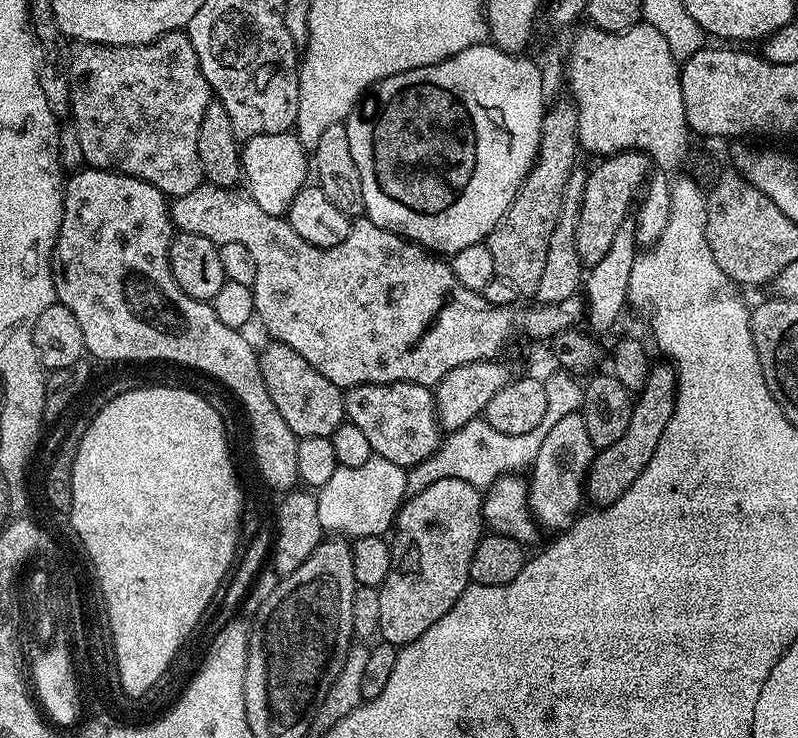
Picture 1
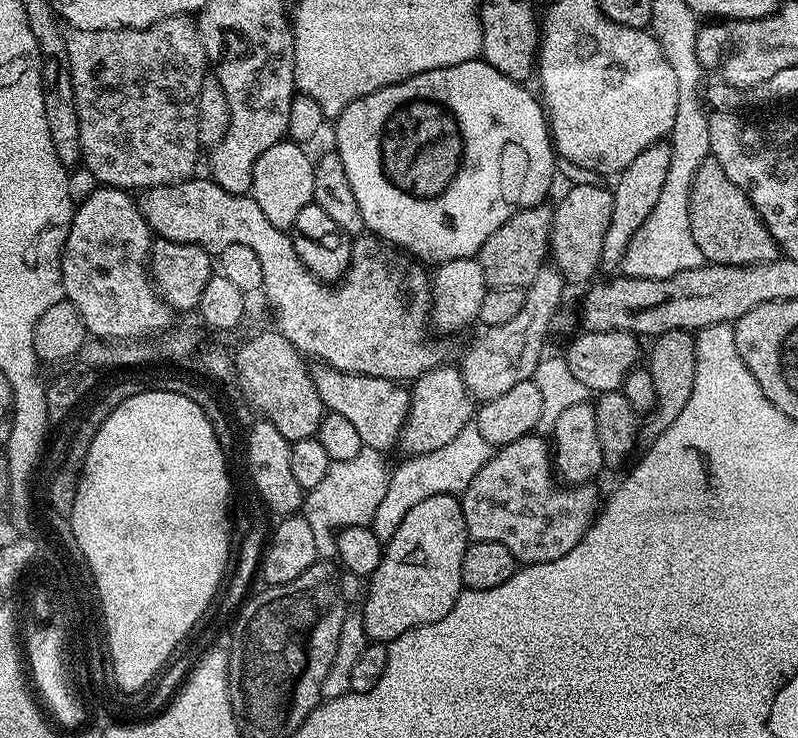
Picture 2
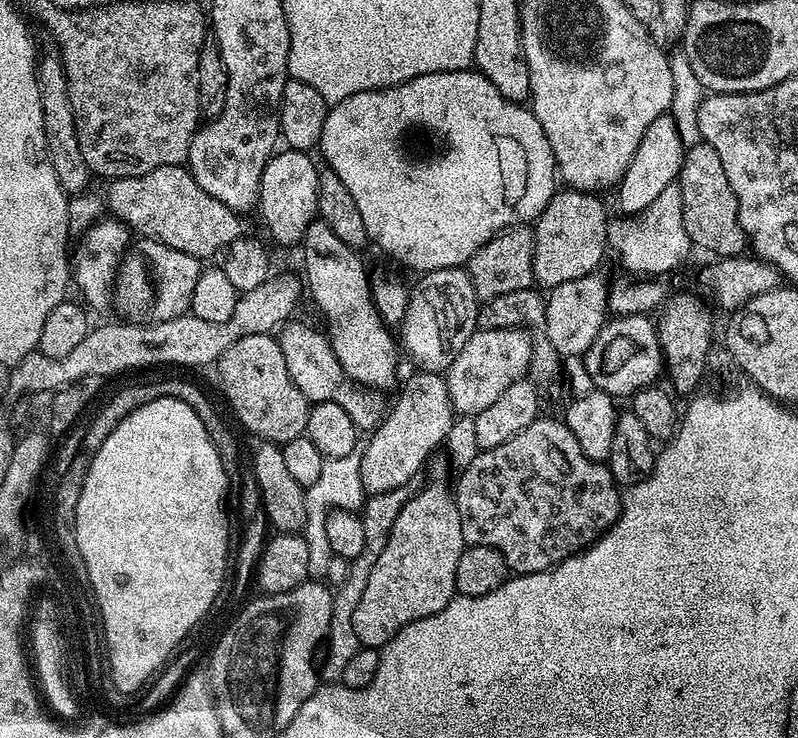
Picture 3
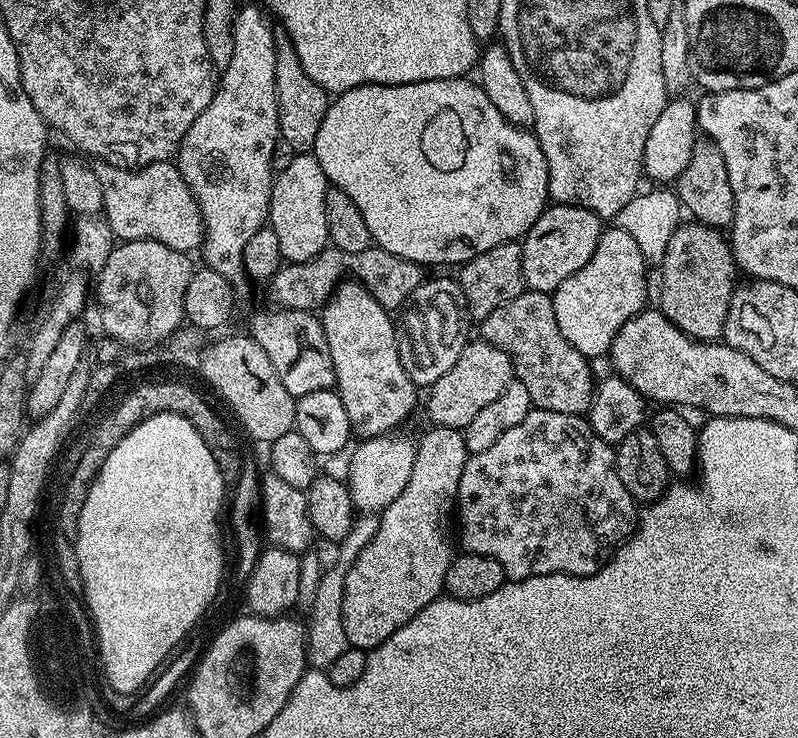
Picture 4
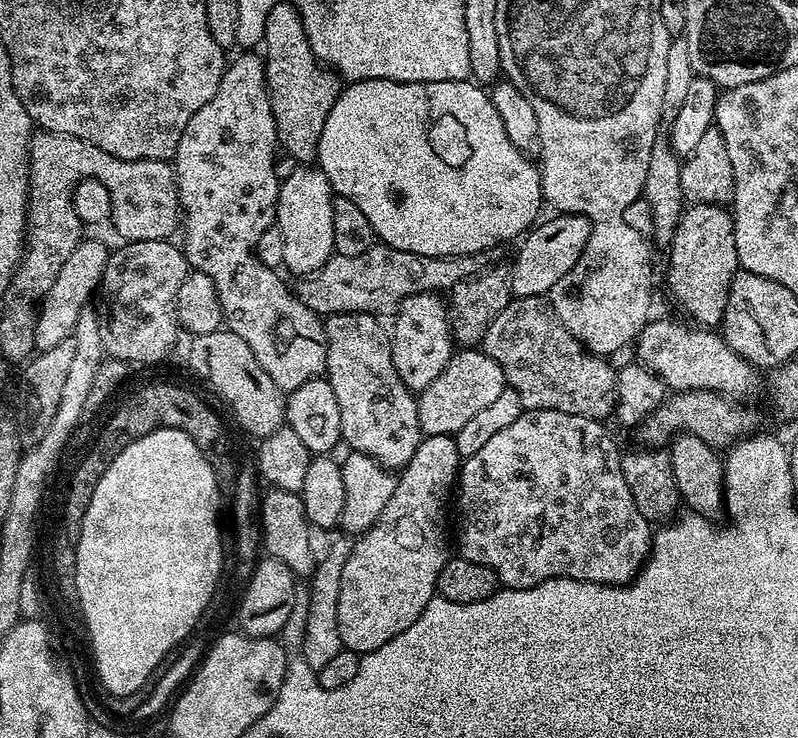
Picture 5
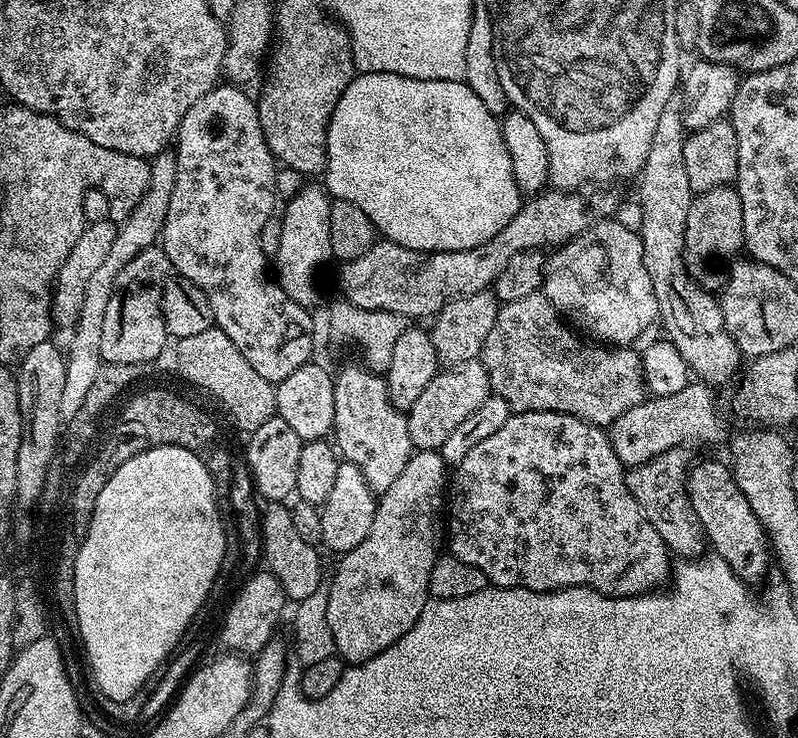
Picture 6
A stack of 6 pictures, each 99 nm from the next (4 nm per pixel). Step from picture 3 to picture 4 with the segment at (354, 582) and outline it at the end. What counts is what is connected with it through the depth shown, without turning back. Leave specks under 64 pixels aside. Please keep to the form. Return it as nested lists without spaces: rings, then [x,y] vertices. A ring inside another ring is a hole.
[[[357,515],[350,526],[350,534],[346,534],[346,538],[339,541],[338,562],[329,569],[323,569],[314,606],[308,616],[310,622],[308,621],[306,628],[308,664],[315,671],[327,671],[327,668],[350,647],[346,638],[346,626],[342,626],[342,598],[346,595],[346,576],[350,566],[354,566],[358,554],[362,554],[362,550],[366,550],[366,546],[374,538],[379,525],[380,521],[375,515]]]

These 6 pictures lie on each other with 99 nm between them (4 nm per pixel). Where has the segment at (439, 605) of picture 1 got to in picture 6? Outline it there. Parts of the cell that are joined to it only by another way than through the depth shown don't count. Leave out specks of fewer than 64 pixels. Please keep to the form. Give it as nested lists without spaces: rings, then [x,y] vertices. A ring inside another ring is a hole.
[[[413,451],[410,462],[402,470],[402,475],[390,485],[390,490],[379,493],[374,514],[374,526],[354,550],[343,553],[336,564],[336,573],[331,573],[326,587],[329,592],[326,620],[330,634],[334,634],[336,655],[349,665],[361,664],[394,646],[414,622],[418,614],[428,605],[430,570],[441,555],[442,513],[446,508],[446,489],[450,484],[450,468],[440,457],[439,451]]]

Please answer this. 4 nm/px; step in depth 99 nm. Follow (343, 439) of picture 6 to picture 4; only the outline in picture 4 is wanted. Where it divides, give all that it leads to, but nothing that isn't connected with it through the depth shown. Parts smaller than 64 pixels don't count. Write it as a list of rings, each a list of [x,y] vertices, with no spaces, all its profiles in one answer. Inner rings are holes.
[[[355,282],[337,284],[332,299],[319,313],[320,325],[330,346],[330,358],[334,358],[334,390],[342,398],[342,406],[346,406],[346,418],[350,418],[353,433],[360,438],[386,436],[403,429],[400,427],[411,418],[412,411],[416,408],[418,385],[409,378],[406,370],[402,370],[398,328],[388,316],[391,316],[389,309],[374,302],[371,294]]]

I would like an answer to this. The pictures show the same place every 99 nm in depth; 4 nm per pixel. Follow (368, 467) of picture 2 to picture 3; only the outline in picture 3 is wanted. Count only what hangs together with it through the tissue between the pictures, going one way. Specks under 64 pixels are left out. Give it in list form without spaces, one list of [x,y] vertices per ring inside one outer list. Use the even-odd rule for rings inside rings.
[[[351,452],[343,458],[324,459],[321,475],[310,488],[305,489],[307,520],[302,529],[306,546],[309,547],[309,565],[311,579],[325,579],[332,558],[330,542],[326,535],[326,518],[333,511],[357,511],[366,498],[361,482],[361,453]]]

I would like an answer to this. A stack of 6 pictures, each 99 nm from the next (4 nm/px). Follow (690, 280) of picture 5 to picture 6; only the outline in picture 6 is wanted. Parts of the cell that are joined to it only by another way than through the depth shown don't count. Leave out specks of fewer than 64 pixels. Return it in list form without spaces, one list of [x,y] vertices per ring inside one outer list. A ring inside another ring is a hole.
[[[718,186],[714,190],[693,195],[690,214],[686,214],[684,235],[684,262],[693,280],[709,290],[723,289],[726,283],[726,268],[720,263],[739,257],[743,248],[742,198],[735,187]]]

